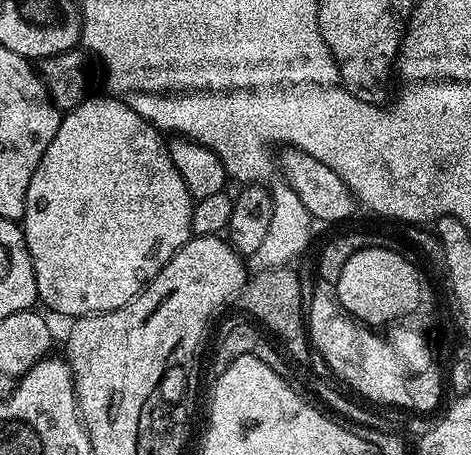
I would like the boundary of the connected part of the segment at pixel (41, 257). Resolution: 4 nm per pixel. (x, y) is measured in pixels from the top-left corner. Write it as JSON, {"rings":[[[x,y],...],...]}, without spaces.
{"rings":[[[104,95],[98,96],[97,99],[85,98],[83,103],[72,108],[61,118],[58,133],[54,137],[54,141],[50,141],[38,169],[34,169],[34,177],[30,177],[30,185],[26,189],[22,230],[24,243],[28,247],[28,255],[32,258],[36,293],[41,304],[44,302],[50,310],[57,311],[60,315],[83,317],[102,311],[113,311],[126,305],[148,286],[148,282],[172,260],[174,253],[179,251],[192,235],[194,200],[188,194],[182,177],[178,177],[178,169],[174,169],[174,161],[168,155],[168,143],[165,136],[144,120],[123,98],[113,98],[107,99]]]}

